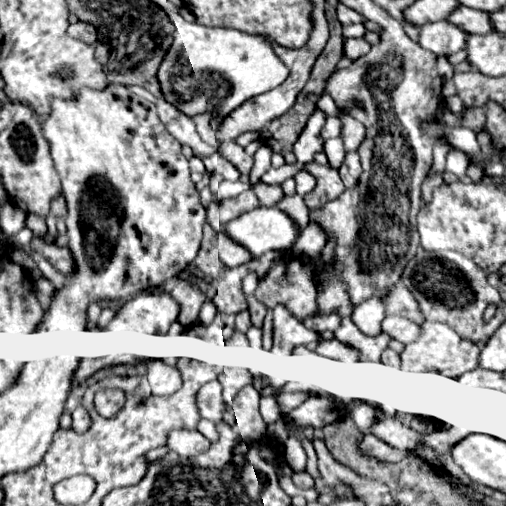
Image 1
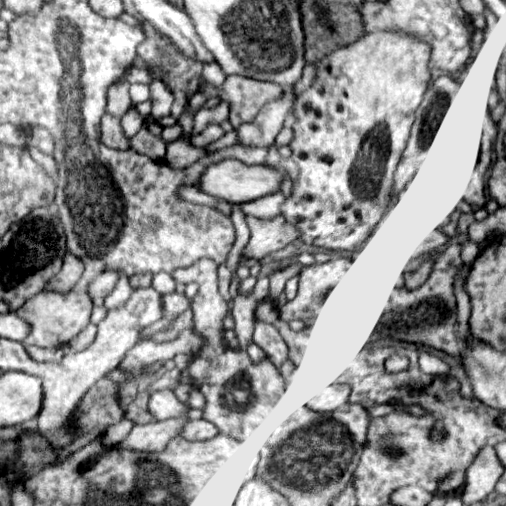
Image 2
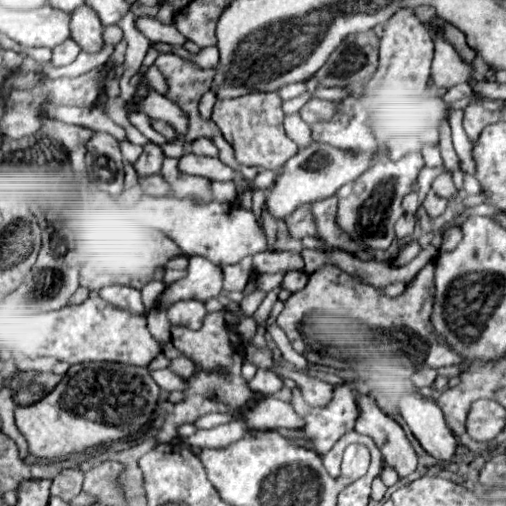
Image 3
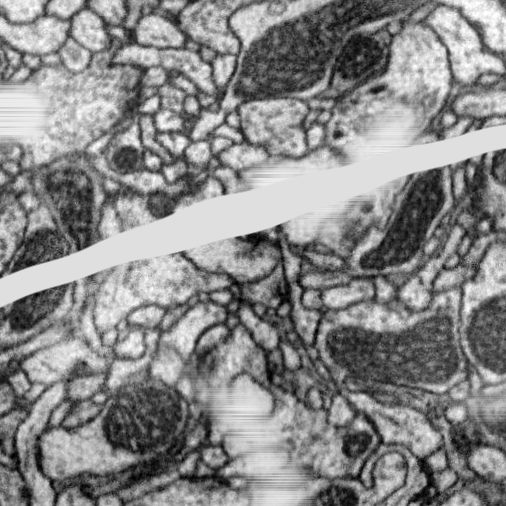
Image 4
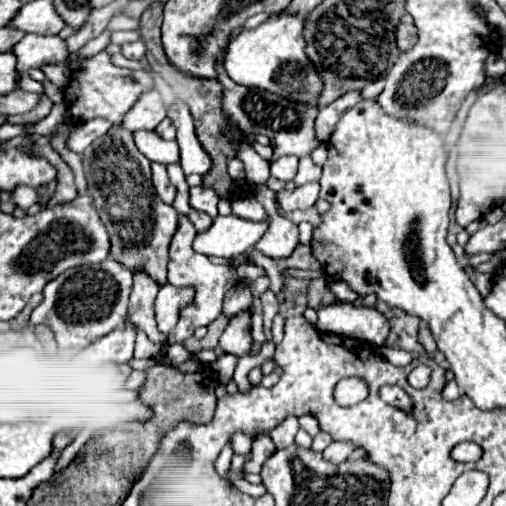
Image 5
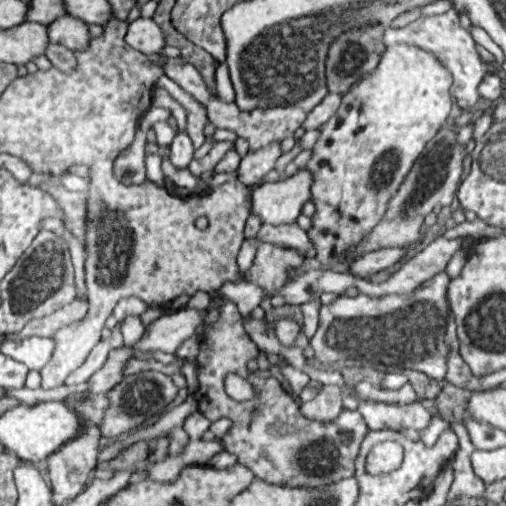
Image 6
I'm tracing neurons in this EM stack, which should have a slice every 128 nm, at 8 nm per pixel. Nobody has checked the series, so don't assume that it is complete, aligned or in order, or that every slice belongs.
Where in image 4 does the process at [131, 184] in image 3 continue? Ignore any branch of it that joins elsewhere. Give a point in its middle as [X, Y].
[152, 162]

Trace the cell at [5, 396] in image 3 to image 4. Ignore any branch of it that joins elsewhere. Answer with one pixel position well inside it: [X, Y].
[61, 412]

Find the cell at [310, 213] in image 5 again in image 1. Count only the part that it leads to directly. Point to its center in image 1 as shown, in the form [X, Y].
[229, 209]

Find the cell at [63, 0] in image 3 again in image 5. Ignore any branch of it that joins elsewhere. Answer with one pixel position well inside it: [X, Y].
[3, 39]

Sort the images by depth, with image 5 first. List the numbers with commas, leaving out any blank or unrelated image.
5, 1, 2, 6, 4, 3

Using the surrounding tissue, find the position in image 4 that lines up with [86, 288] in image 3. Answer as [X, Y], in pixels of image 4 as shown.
[119, 312]

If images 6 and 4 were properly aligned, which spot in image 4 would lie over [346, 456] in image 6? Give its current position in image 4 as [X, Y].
[349, 467]

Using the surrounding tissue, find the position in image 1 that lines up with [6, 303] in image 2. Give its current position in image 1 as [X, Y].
[477, 335]

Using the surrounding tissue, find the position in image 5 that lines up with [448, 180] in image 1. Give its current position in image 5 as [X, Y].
[66, 192]

